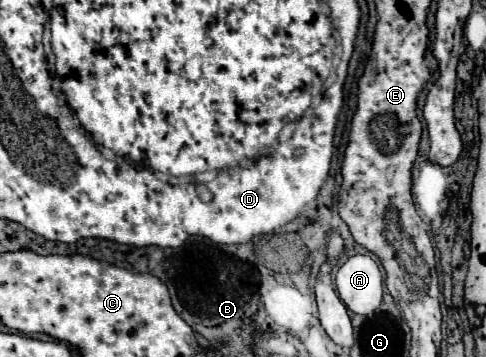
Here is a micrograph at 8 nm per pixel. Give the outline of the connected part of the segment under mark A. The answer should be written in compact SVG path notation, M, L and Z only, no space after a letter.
M365 254L347 258L337 270L335 290L349 312L373 314L383 298L383 278L377 262Z

